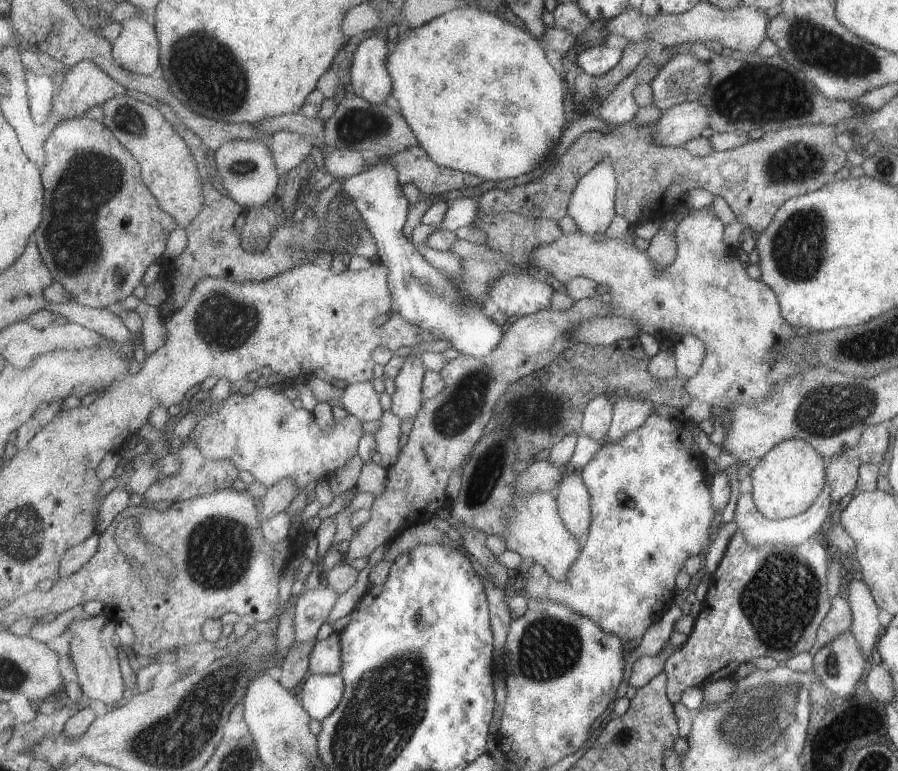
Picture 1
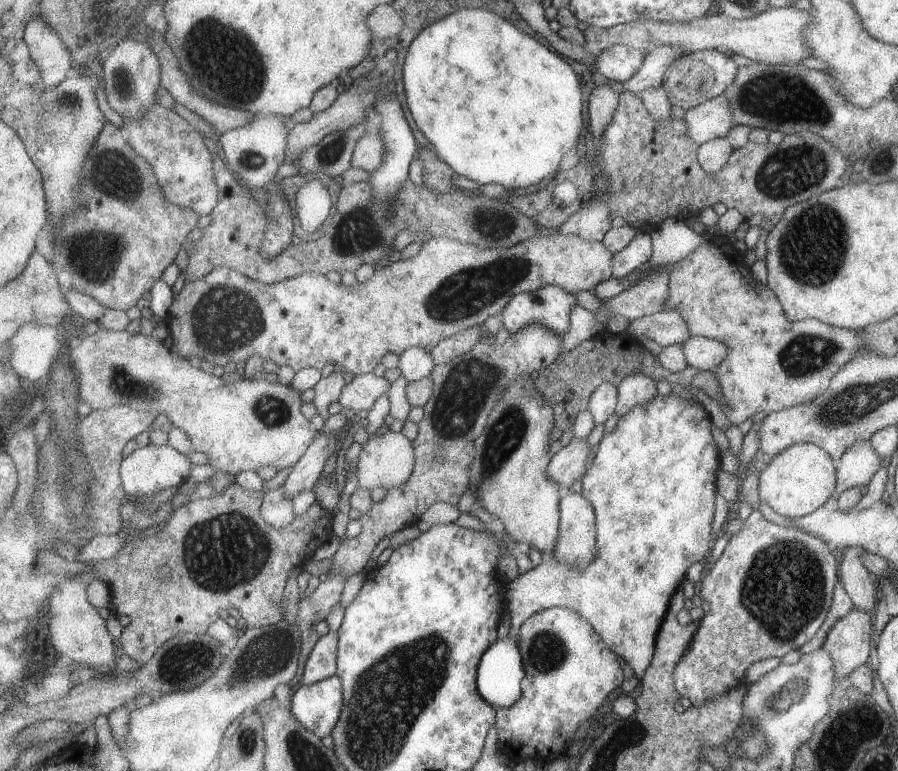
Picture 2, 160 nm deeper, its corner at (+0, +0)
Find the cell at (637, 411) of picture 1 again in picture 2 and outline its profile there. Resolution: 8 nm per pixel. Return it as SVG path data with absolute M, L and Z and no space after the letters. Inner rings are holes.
M640 372L629 373L616 386L617 396L614 408L618 417L626 414L638 404L646 403L649 399L653 399L657 390L655 390L655 381Z

